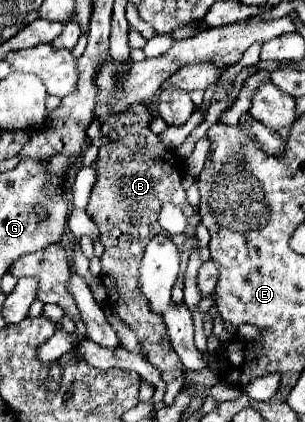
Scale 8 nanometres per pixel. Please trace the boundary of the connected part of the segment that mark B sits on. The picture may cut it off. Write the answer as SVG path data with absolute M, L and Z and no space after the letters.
M107 61L99 67L99 73L95 75L97 85L97 105L95 113L99 119L105 119L101 123L101 137L109 139L109 133L117 133L117 139L109 139L105 147L99 147L99 155L93 163L97 171L97 183L93 185L91 199L87 205L87 215L97 223L101 231L101 243L105 245L105 253L101 257L101 279L107 289L107 301L113 311L119 313L119 317L137 333L139 345L143 347L147 359L163 371L163 379L167 383L165 393L165 405L173 405L179 391L187 385L185 381L185 367L179 363L179 357L175 355L171 341L167 339L167 327L163 327L163 317L159 313L153 313L149 309L149 303L139 287L139 265L145 251L145 245L151 241L151 237L163 233L157 215L163 207L163 203L179 205L181 209L187 207L185 189L181 187L181 179L185 173L183 159L167 147L159 135L151 131L151 119L147 105L135 103L125 113L117 113L117 123L111 123L109 117L113 115L109 111L109 99L123 95L123 89L119 87L119 65L125 65L129 61Z

